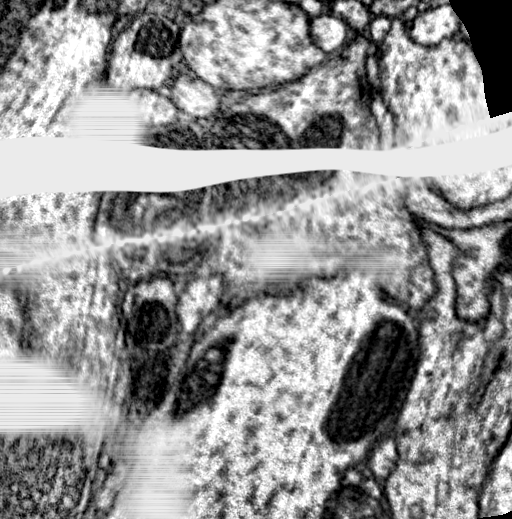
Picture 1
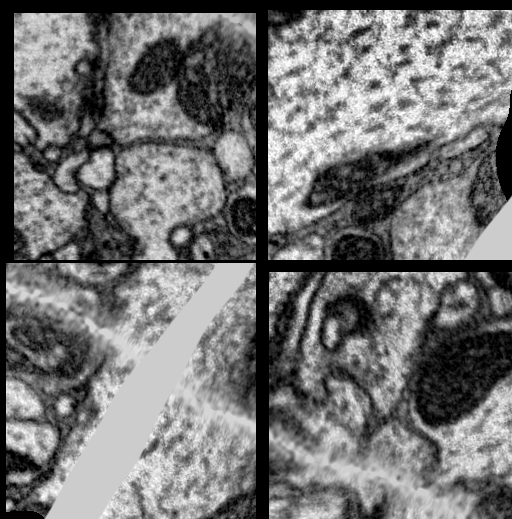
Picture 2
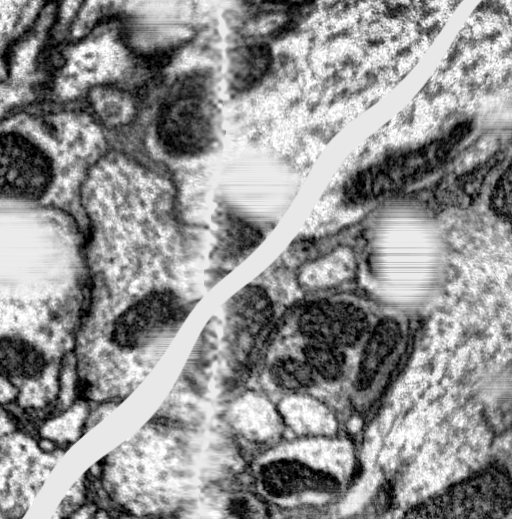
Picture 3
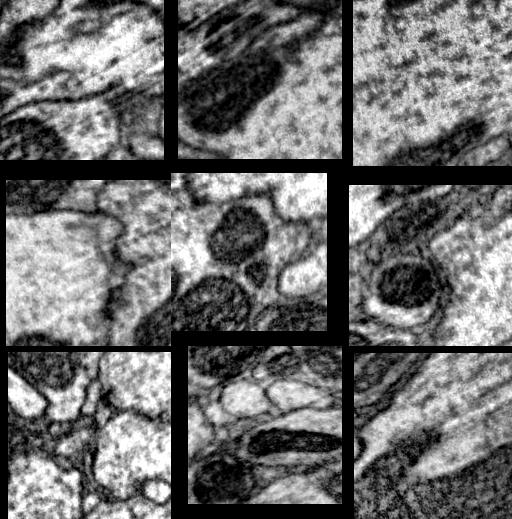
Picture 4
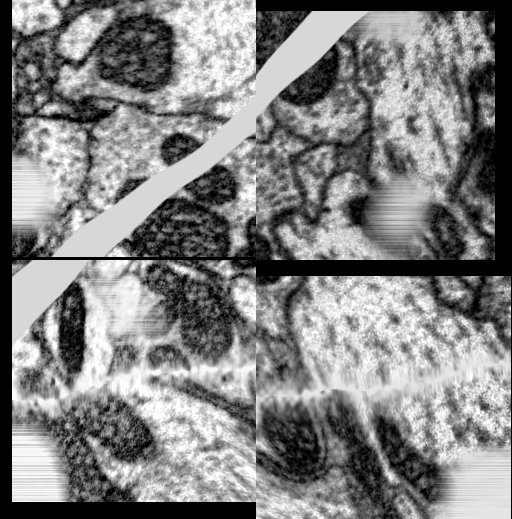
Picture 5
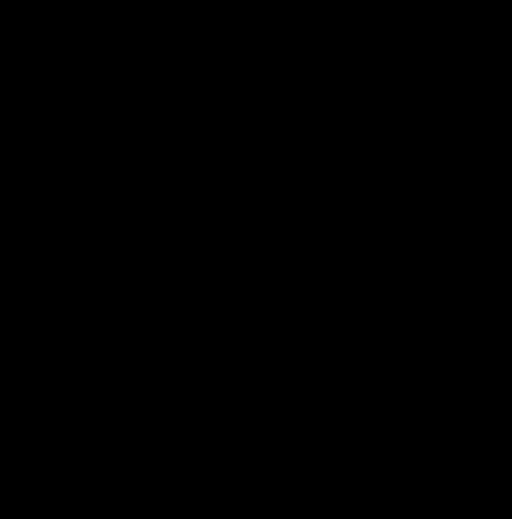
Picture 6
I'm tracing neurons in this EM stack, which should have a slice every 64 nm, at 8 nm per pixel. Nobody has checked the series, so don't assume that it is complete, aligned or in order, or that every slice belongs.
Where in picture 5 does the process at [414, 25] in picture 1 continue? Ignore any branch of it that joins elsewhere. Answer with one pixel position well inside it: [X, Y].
[79, 37]

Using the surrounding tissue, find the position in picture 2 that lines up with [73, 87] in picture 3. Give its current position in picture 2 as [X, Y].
[333, 340]

